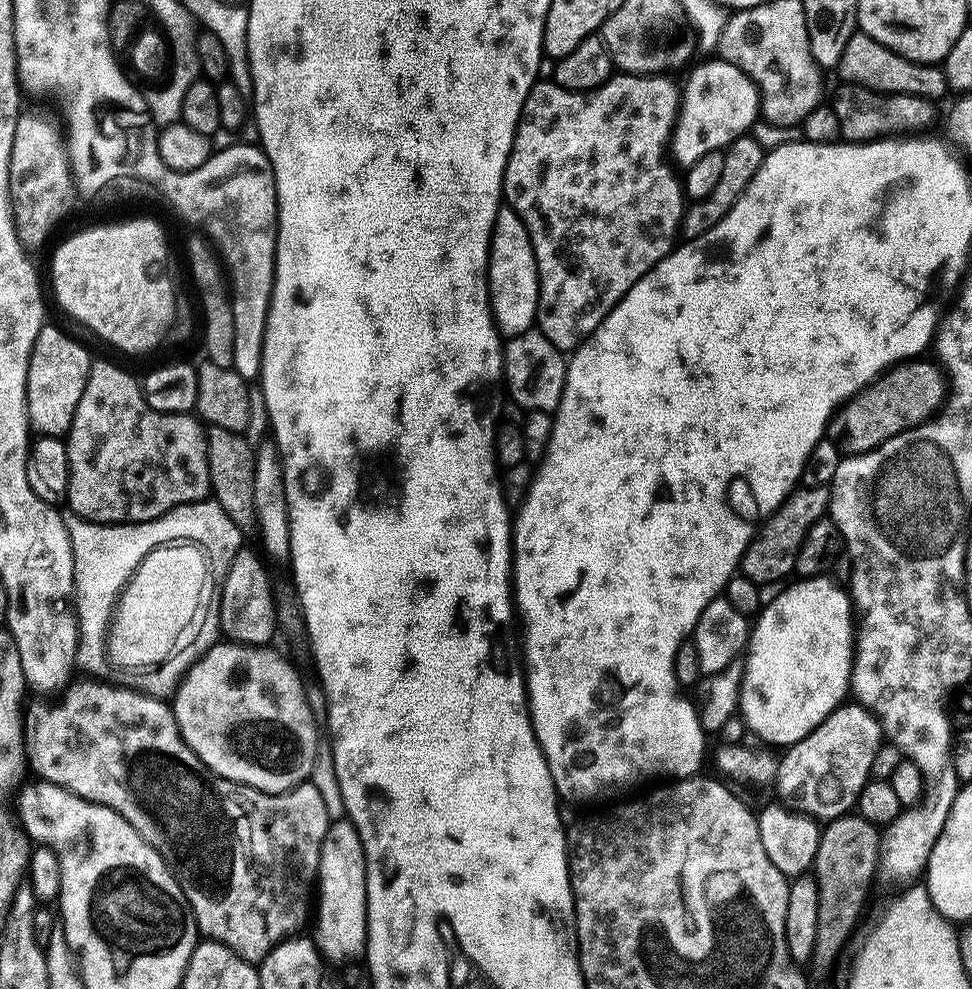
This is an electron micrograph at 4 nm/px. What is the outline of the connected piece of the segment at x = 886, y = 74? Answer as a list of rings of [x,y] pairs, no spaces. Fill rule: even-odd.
[[[859,30],[852,35],[850,42],[846,42],[846,50],[842,50],[838,75],[844,84],[857,84],[872,92],[894,96],[921,96],[929,102],[936,102],[943,92],[949,91],[943,67],[908,60],[905,56],[899,56],[894,50],[874,42],[874,38]]]

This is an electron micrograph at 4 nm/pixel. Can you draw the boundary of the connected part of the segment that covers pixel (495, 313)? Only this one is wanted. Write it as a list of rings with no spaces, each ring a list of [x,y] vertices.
[[[501,206],[496,215],[492,241],[488,251],[488,297],[492,303],[492,316],[504,338],[511,338],[529,331],[536,323],[536,307],[540,293],[540,279],[534,258],[534,246],[522,218],[514,210]]]

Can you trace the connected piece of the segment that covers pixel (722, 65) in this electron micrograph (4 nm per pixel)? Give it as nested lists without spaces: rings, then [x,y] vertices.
[[[713,58],[713,60],[706,61],[705,64],[698,65],[689,74],[688,81],[683,81],[682,84],[680,111],[672,132],[672,143],[670,145],[670,152],[675,163],[691,166],[694,162],[698,162],[698,158],[727,148],[733,140],[745,135],[760,115],[760,91],[756,88],[756,83],[741,68],[727,64],[719,58]]]

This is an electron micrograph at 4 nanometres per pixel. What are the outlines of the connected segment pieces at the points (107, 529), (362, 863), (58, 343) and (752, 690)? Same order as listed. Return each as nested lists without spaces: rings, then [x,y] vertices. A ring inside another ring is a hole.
[[[215,499],[196,500],[193,504],[183,504],[170,510],[157,520],[147,520],[141,524],[95,524],[76,516],[68,510],[63,513],[64,525],[68,537],[72,539],[72,583],[74,585],[74,611],[78,621],[78,643],[76,646],[76,664],[84,667],[89,677],[107,680],[126,688],[135,688],[146,696],[168,698],[175,693],[185,672],[217,643],[220,632],[220,588],[224,585],[224,575],[237,552],[241,551],[241,525],[232,515],[217,504]]]
[[[347,818],[331,821],[322,842],[318,903],[314,908],[314,939],[321,953],[330,953],[336,960],[350,960],[365,949],[368,942],[367,877],[368,863],[358,830]]]
[[[46,326],[40,331],[28,367],[28,418],[33,429],[44,434],[47,428],[60,428],[67,433],[86,386],[89,363],[87,350],[62,329]]]
[[[827,575],[809,576],[789,583],[778,598],[761,607],[751,625],[738,712],[765,745],[797,744],[849,695],[854,605],[849,593],[828,579]]]

